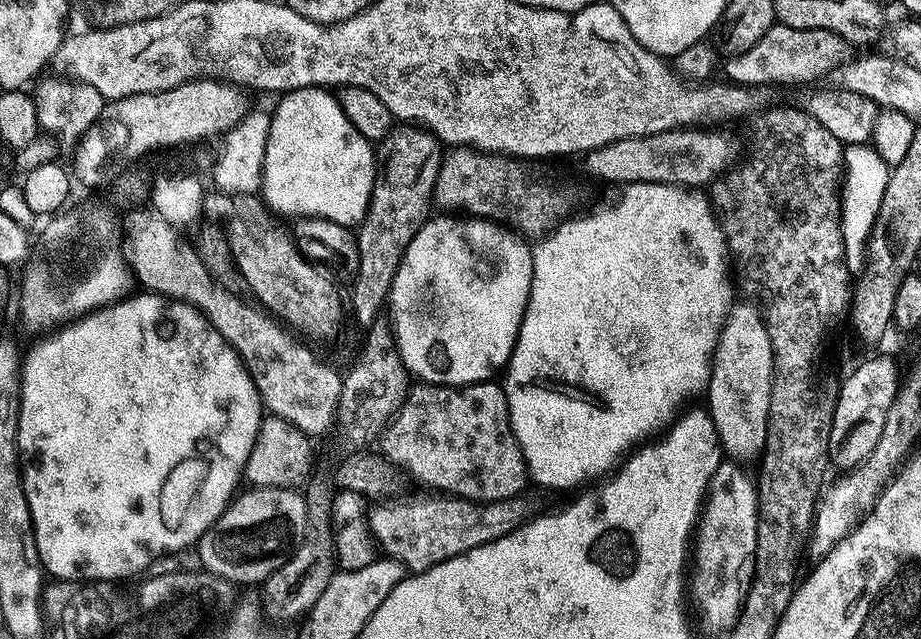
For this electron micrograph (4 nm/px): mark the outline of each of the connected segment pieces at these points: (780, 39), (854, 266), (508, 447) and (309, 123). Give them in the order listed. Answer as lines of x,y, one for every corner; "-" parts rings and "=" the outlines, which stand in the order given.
779,22
750,50
729,55
728,61
723,61
722,72
734,84
775,85
775,80
818,80
827,72
835,73
840,65
845,63
846,45
832,32
817,28
791,28
=
849,144
844,149
844,167
842,169
842,187
839,189
840,229
844,239
844,260
849,273
856,274
866,264
868,240
872,237
872,228
876,225
878,212
886,194
890,166
882,159
876,149
868,144
=
420,382
409,391
408,396
404,399
404,405
396,411
395,416
392,417
390,423
383,429
384,432
380,436
380,448
385,460
389,465
400,468
405,468
410,475
416,479
421,480
421,485
427,486
432,490
439,490
445,494
455,494
463,496
466,500
475,500
477,502
487,502
490,500
515,500
521,495
527,484
530,484
530,477
528,475
528,463
524,461
524,451
520,448
520,443
516,441
516,435
512,429
510,422
510,410
506,402
506,394
503,387
496,382
485,382
482,384
466,384
463,386
445,386
442,384
429,384
427,382
=
317,87
299,88
283,93
279,100
276,112
271,113
272,121
266,142
263,203
281,217
319,218
345,226
359,225
368,213
372,187
378,179
378,160
376,164
373,145
362,134
358,134
350,118
346,118
339,99
331,91

